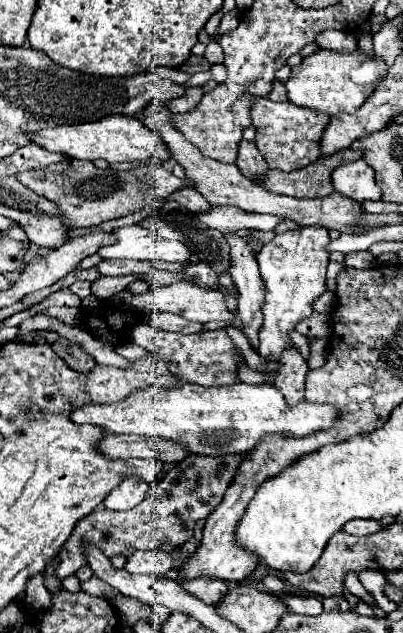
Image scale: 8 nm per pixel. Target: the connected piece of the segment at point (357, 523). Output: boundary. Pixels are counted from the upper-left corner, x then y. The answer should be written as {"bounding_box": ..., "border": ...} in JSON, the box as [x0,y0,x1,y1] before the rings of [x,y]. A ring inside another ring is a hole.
{"bounding_box":[344,520,382,536],"border":[[[350,520],[350,522],[346,522],[344,532],[352,534],[352,536],[366,536],[366,534],[378,532],[380,528],[382,526],[376,520]]]}

